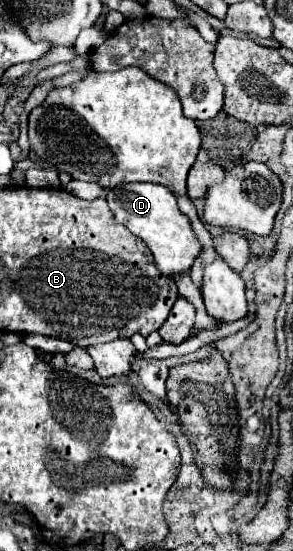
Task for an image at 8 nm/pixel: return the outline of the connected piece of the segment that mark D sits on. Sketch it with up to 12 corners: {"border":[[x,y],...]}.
{"border":[[161,184],[107,190],[115,220],[167,274],[183,274],[201,244]]}

